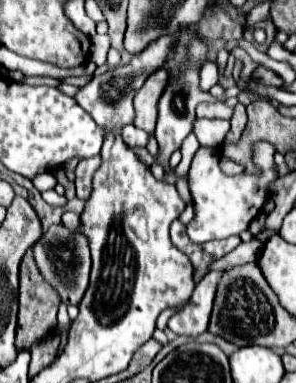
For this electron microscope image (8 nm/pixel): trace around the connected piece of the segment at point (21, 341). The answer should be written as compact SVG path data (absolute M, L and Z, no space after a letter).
M32 249L24 255L20 265L20 311L18 311L18 327L16 327L16 349L30 351L34 343L44 341L50 331L56 325L56 313L58 313L60 299L48 285L44 285L44 279L40 277L40 271L36 269L36 263L32 259Z

